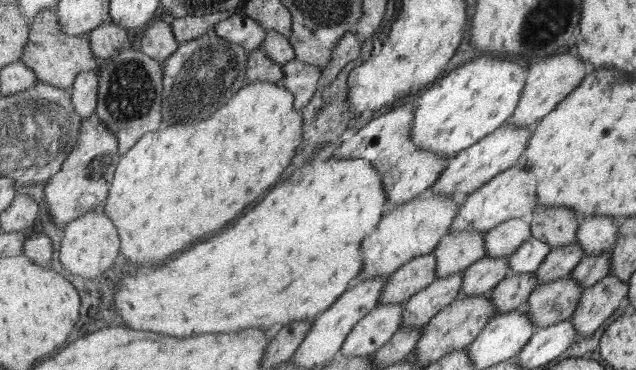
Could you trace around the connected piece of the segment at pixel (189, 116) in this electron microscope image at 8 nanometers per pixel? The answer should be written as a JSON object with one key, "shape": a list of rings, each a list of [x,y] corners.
{"shape":[[[210,27],[198,38],[179,45],[175,54],[164,62],[163,96],[166,98],[166,100],[163,99],[164,124],[166,122],[174,122],[176,124],[180,120],[182,122],[206,120],[213,112],[222,107],[222,104],[226,104],[248,82],[247,68],[249,57],[250,52],[241,44],[220,38],[215,27]]]}

